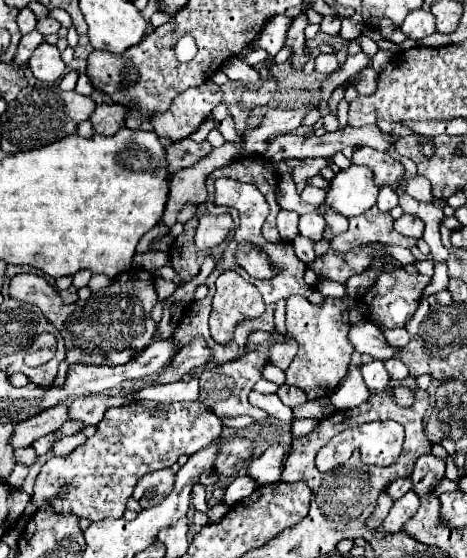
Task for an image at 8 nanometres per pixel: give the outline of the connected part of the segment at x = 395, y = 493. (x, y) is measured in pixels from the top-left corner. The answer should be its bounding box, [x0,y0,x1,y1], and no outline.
[386,479,412,501]

